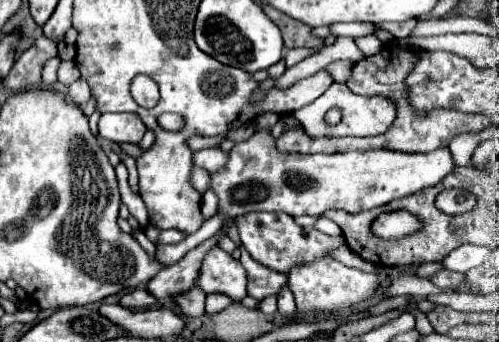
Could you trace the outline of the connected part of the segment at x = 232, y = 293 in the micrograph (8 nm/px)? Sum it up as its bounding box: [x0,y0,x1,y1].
[197,246,247,302]

